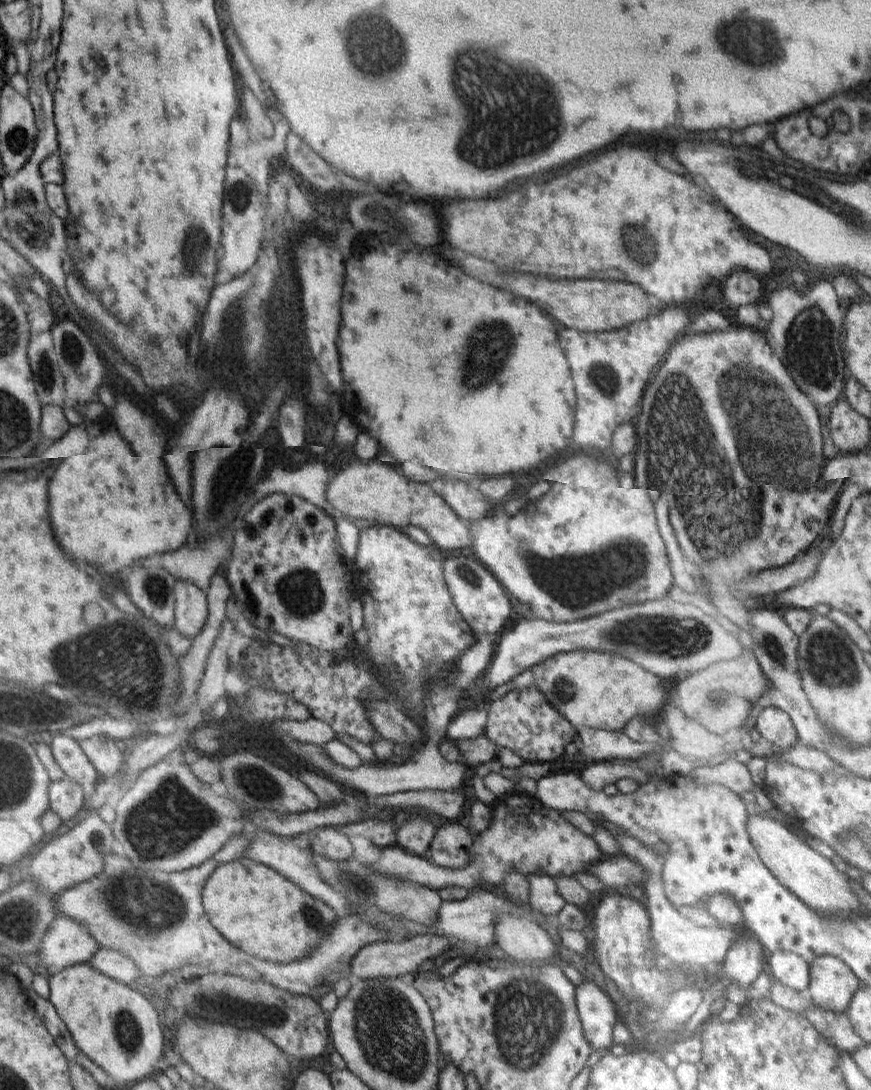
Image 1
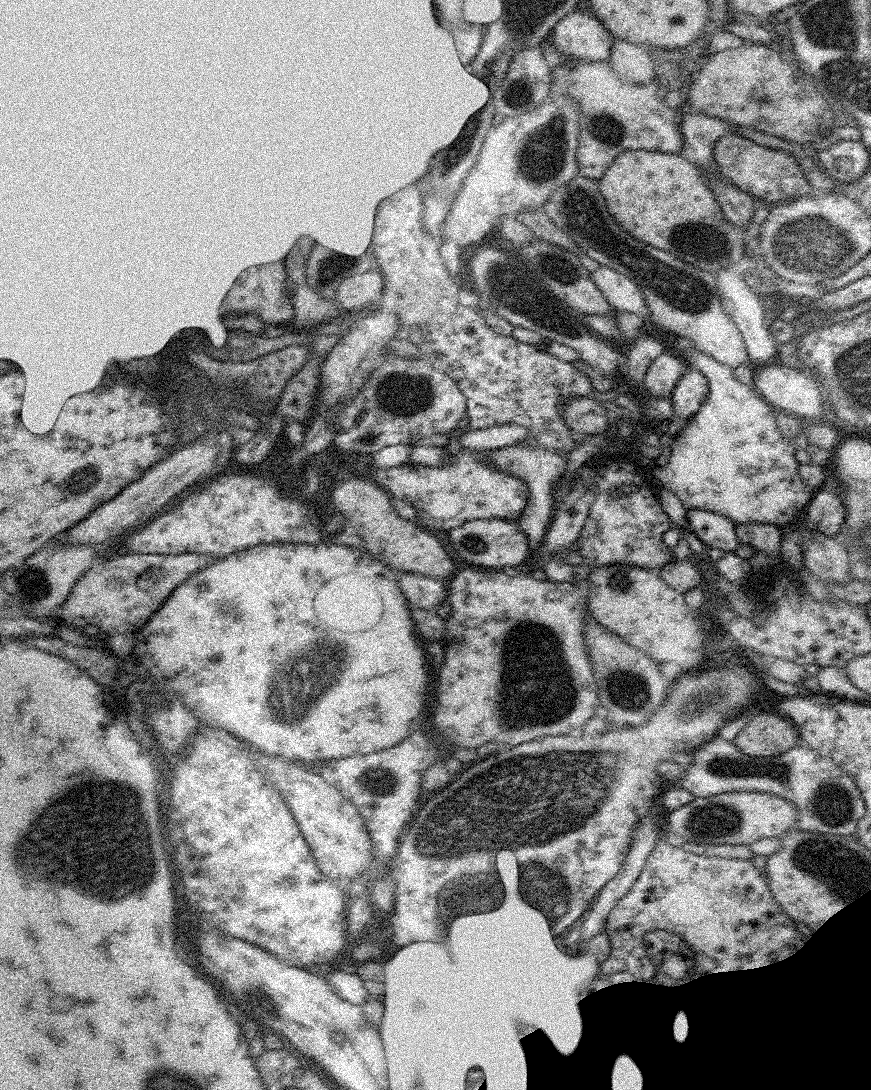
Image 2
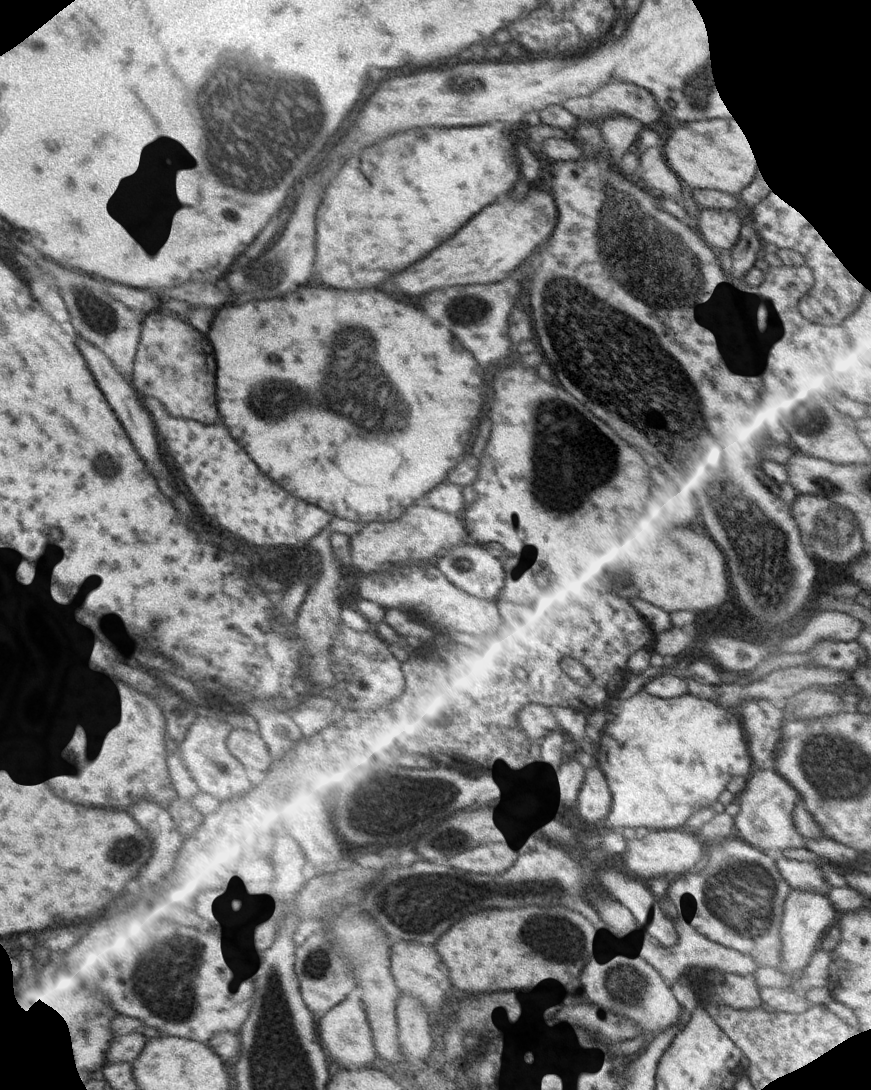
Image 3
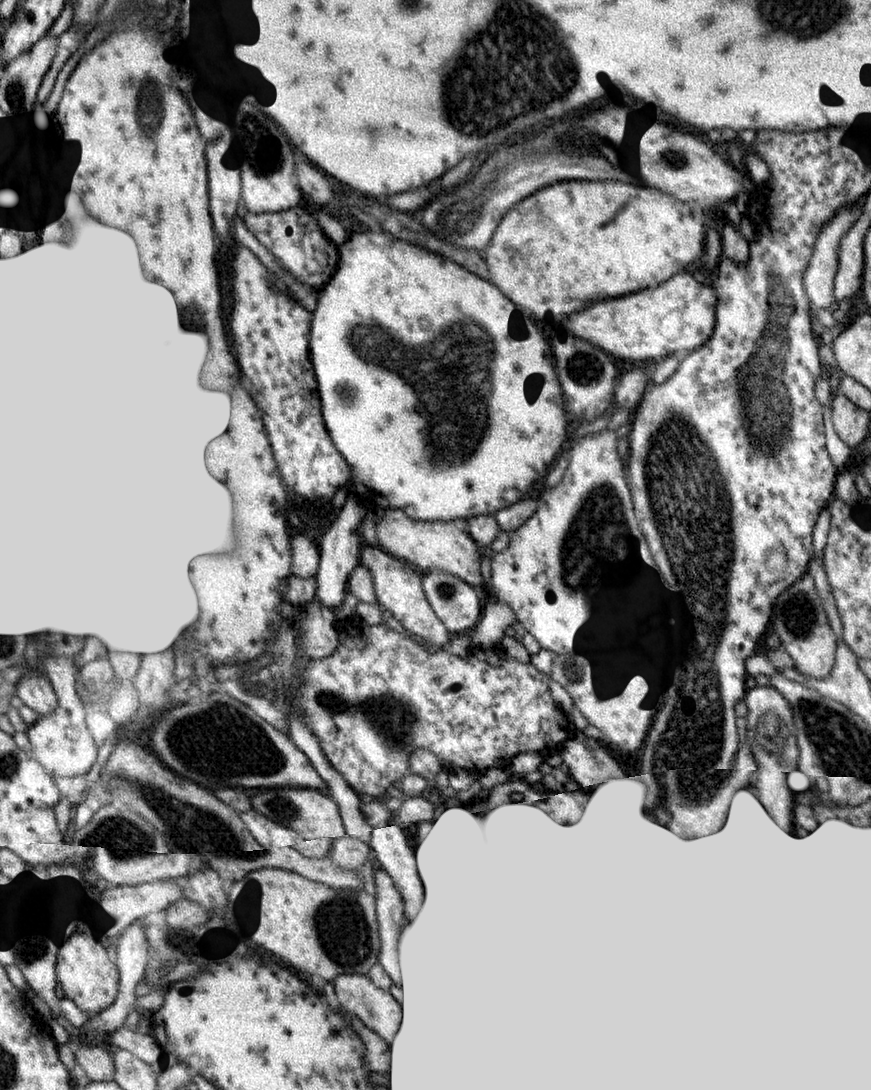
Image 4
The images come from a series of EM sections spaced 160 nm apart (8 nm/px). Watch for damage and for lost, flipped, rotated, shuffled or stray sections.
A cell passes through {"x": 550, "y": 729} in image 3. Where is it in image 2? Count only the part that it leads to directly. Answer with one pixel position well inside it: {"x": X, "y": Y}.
{"x": 584, "y": 414}

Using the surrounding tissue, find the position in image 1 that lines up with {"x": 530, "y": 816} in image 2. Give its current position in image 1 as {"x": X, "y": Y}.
{"x": 704, "y": 487}

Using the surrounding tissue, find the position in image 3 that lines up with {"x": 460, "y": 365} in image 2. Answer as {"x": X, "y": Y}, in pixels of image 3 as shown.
{"x": 378, "y": 721}

